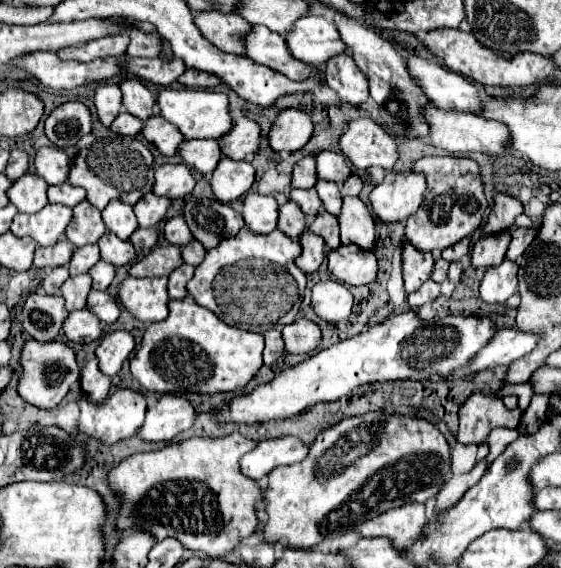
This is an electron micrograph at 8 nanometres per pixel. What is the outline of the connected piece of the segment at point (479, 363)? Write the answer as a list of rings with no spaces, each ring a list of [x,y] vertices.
[[[505,327],[495,333],[495,337],[481,349],[477,359],[469,367],[461,367],[463,373],[477,373],[497,365],[511,365],[513,361],[529,355],[541,341],[539,333],[525,333],[517,327]]]

